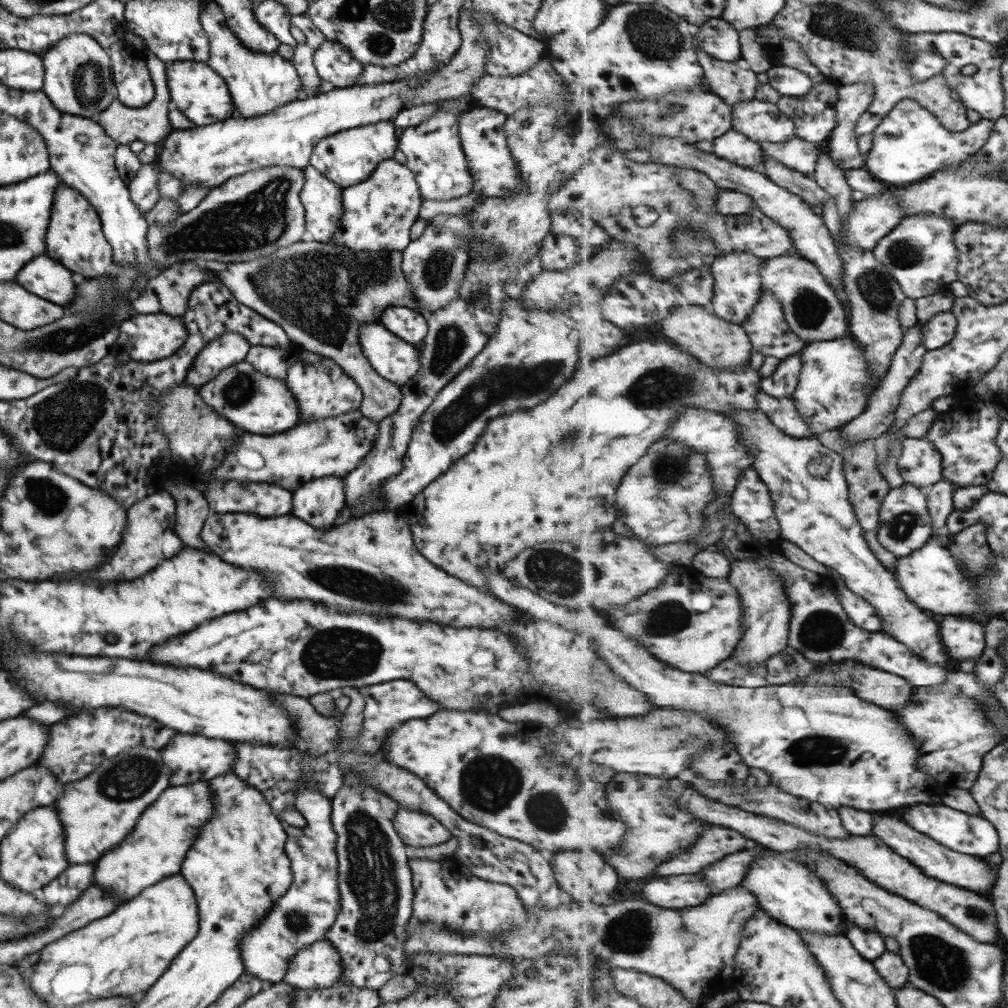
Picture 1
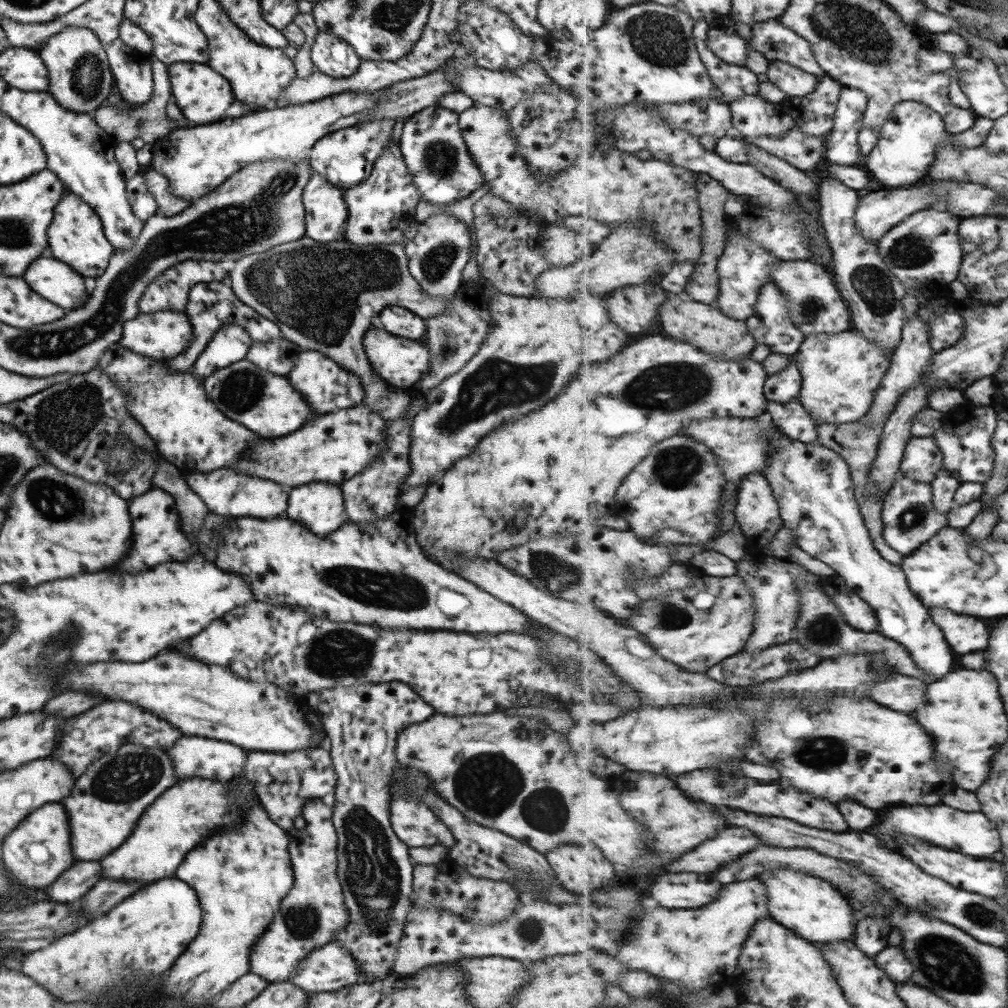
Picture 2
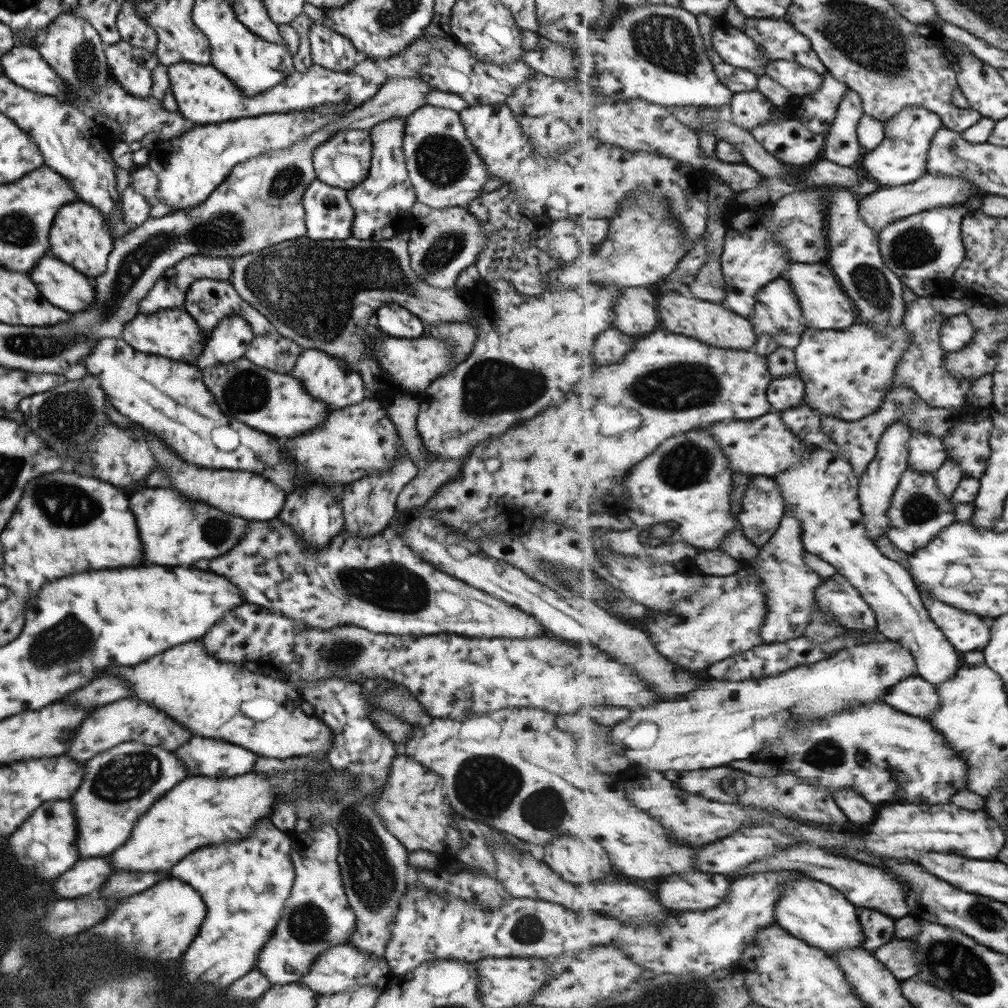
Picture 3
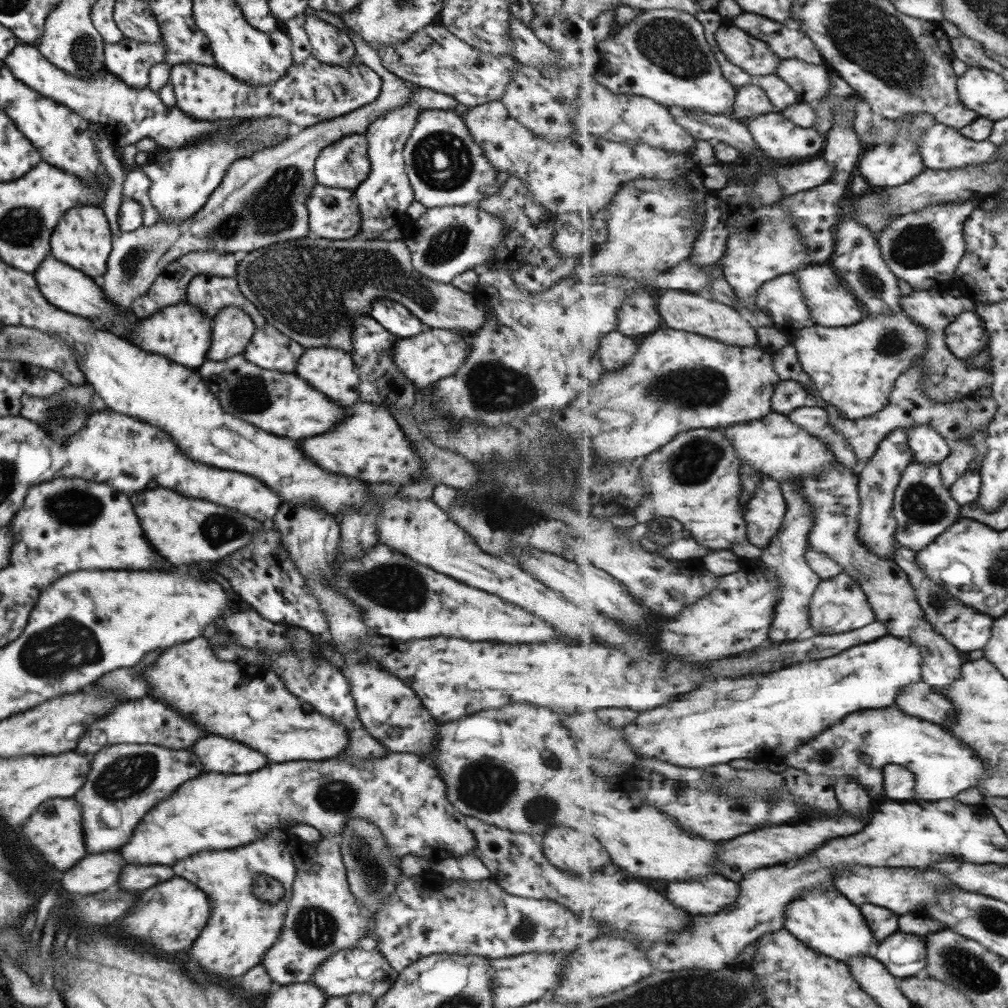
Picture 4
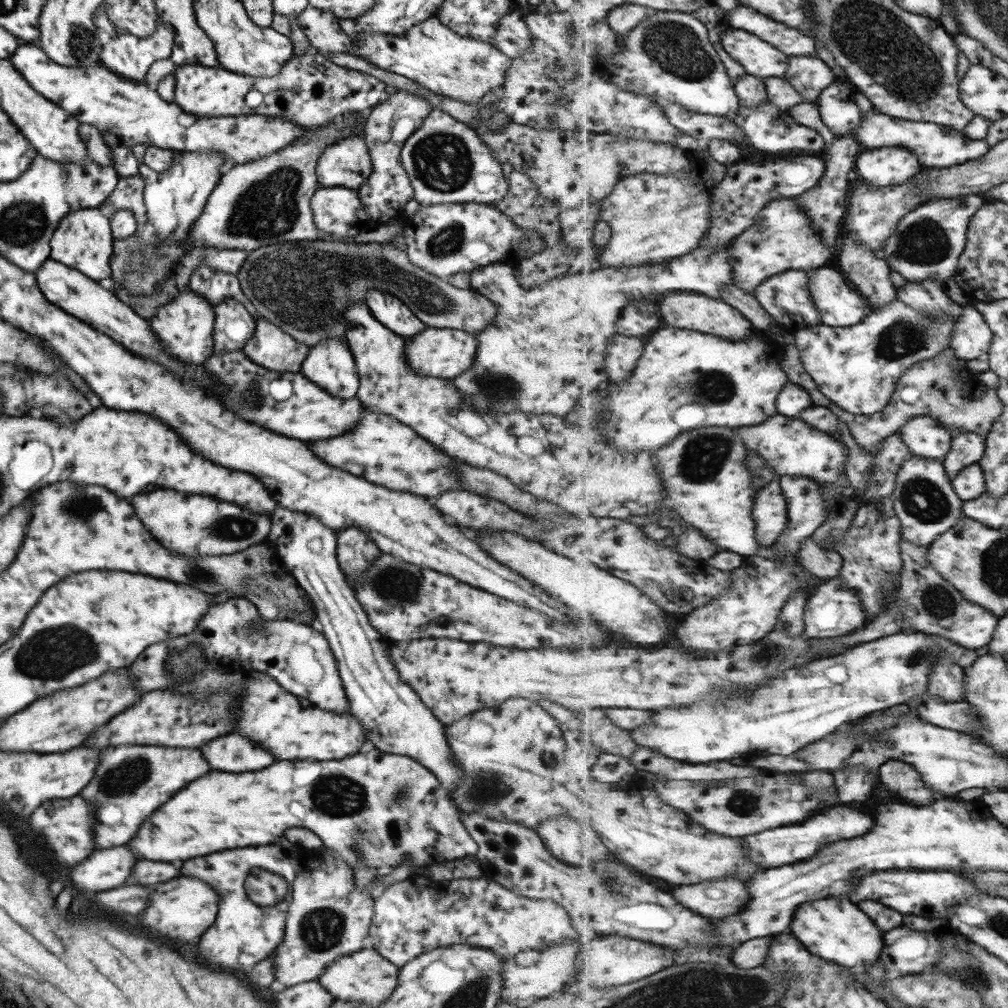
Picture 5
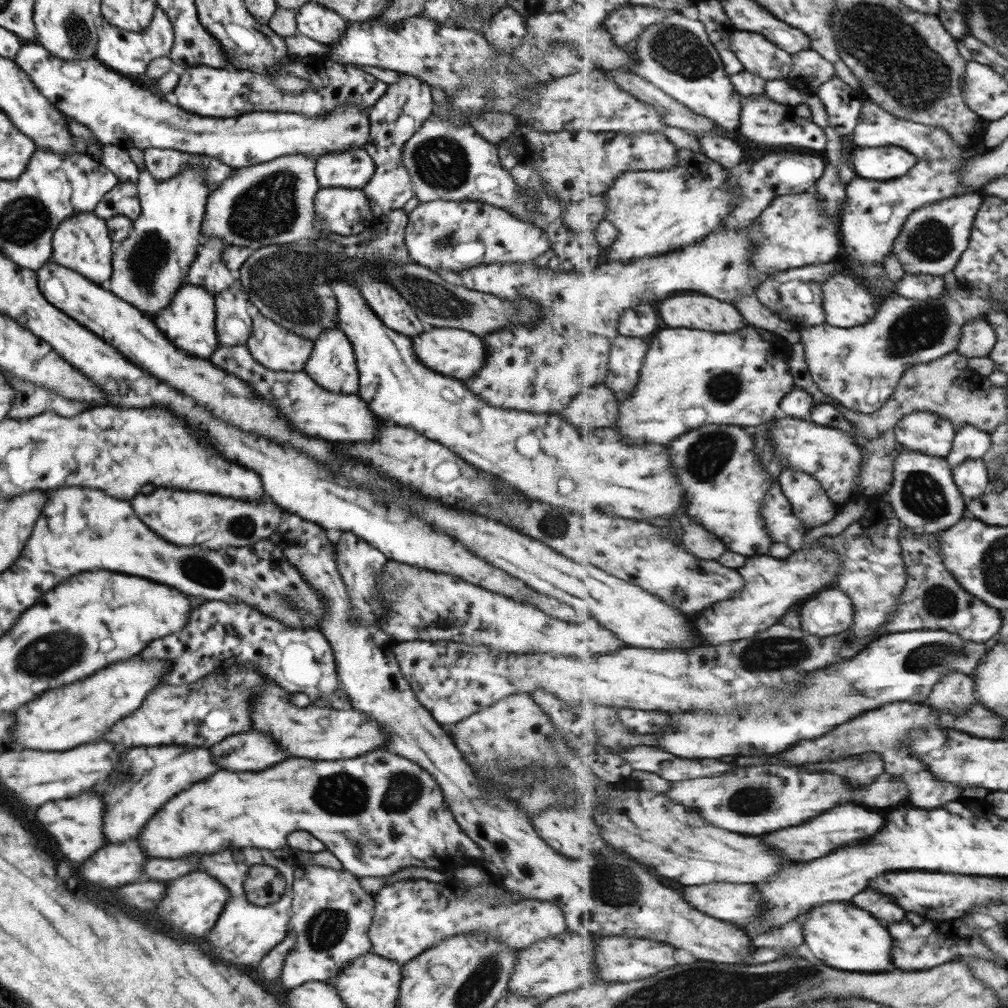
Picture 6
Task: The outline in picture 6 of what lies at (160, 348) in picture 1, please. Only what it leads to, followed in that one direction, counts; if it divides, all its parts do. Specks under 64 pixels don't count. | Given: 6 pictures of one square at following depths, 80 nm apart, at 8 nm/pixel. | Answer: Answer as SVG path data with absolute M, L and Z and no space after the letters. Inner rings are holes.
M182 284L174 292L167 308L159 309L152 321L173 346L189 356L207 359L219 348L214 325L214 297L202 286Z

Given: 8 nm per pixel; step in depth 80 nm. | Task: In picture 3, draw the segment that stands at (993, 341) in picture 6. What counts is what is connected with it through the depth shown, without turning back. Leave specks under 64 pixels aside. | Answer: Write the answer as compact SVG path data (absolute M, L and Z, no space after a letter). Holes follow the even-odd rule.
M966 313L948 318L940 330L941 348L946 352L957 352L973 342L976 327Z

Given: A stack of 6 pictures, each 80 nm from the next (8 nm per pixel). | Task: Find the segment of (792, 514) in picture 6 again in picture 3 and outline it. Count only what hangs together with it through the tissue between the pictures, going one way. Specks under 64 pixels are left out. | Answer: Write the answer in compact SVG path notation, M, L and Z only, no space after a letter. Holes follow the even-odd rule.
M754 475L752 483L743 497L743 510L737 516L745 538L759 549L764 547L780 529L786 513L785 499L775 479L765 475Z

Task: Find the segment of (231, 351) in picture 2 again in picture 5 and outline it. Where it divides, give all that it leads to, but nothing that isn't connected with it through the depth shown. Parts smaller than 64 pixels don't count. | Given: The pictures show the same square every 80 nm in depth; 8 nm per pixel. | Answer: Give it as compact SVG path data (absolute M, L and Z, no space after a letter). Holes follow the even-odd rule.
M226 298L212 307L214 325L212 328L212 352L242 349L245 341L253 334L255 321L236 300Z

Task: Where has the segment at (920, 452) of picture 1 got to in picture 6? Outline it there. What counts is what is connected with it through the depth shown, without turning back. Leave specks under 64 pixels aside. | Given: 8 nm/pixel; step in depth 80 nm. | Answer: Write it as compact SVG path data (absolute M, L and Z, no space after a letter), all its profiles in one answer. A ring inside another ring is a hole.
M917 411L899 421L895 431L899 444L905 448L948 458L958 429L949 419L939 414Z

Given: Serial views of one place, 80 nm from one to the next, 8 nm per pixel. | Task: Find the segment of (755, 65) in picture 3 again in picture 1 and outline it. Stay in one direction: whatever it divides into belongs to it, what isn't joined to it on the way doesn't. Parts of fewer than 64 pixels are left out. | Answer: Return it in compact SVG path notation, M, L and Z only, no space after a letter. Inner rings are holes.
M712 18L698 27L700 27L698 38L701 41L701 50L711 57L731 64L743 58L740 31L725 19Z

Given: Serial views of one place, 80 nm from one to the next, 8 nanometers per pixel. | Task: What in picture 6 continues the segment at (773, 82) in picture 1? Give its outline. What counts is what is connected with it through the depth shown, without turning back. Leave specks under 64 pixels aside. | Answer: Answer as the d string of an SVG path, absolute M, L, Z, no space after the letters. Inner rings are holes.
M805 50L792 56L791 80L802 92L817 94L818 90L836 76L836 66L815 50Z

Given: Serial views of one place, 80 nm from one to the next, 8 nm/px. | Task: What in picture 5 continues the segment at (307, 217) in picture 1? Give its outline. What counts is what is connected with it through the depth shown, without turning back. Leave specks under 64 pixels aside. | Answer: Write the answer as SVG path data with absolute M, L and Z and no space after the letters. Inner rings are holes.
M321 187L310 198L310 209L312 223L317 230L332 238L342 238L345 243L349 243L351 238L356 237L359 232L363 232L373 226L373 220L369 218L357 192L341 187Z

